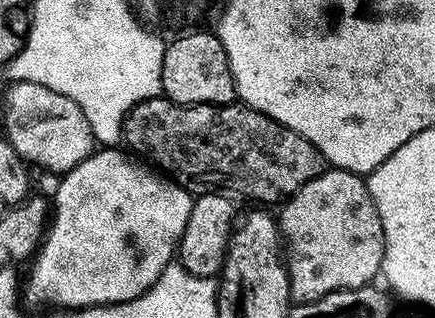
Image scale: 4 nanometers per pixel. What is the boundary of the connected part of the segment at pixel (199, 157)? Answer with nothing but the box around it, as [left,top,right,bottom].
[122,95,328,207]

